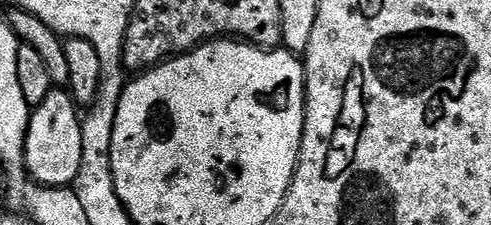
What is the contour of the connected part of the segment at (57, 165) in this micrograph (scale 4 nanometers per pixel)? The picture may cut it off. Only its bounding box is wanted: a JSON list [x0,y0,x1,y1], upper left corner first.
[24,86,82,188]

